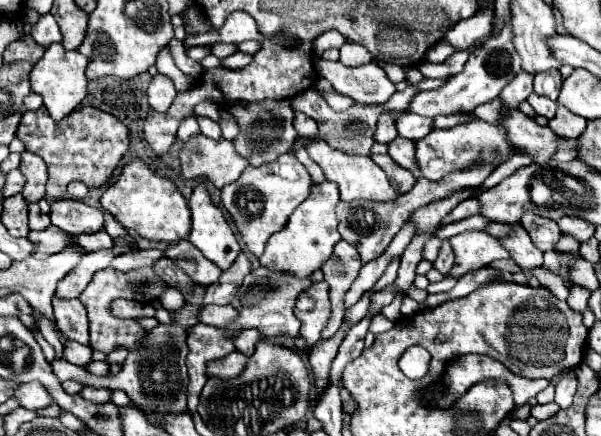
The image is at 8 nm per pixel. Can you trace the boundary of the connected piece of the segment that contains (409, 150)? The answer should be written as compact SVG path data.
M396 138L388 144L388 154L392 156L392 160L396 164L400 164L402 168L410 170L414 174L414 178L420 178L420 170L416 166L416 158L414 158L414 142L406 140L406 138Z

